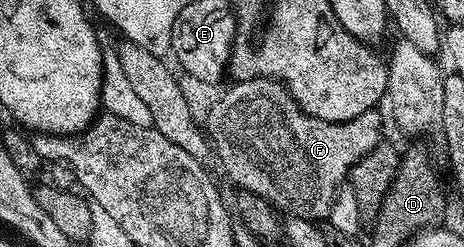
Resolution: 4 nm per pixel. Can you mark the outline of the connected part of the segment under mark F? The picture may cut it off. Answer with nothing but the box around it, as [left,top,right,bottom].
[205,77,384,219]

